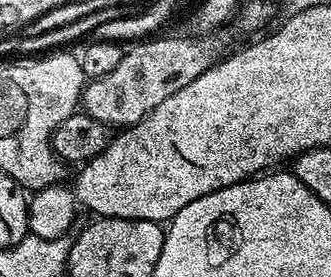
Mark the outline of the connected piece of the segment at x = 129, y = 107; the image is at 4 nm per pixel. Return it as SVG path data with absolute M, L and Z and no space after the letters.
M219 28L195 33L195 38L150 36L145 40L135 41L113 72L87 81L80 99L81 109L108 128L135 126L140 120L144 120L144 116L148 116L148 112L152 112L152 108L156 108L156 104L164 104L168 96L192 84L196 76L208 72L208 68L226 57L231 49L226 32Z

